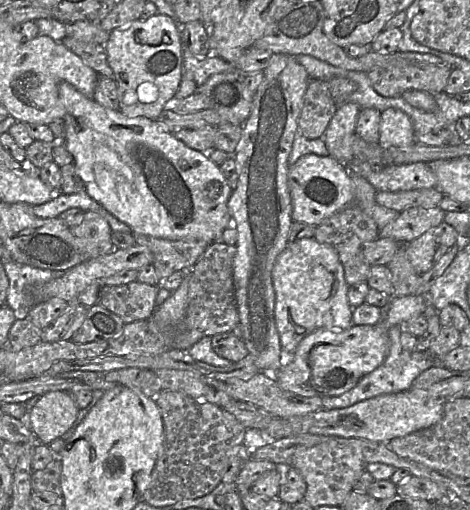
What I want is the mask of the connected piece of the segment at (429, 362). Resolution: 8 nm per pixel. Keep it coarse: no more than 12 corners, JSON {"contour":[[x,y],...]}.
{"contour":[[404,325],[389,329],[378,368],[340,396],[322,397],[326,410],[408,391],[436,363],[429,351],[406,352]]}

